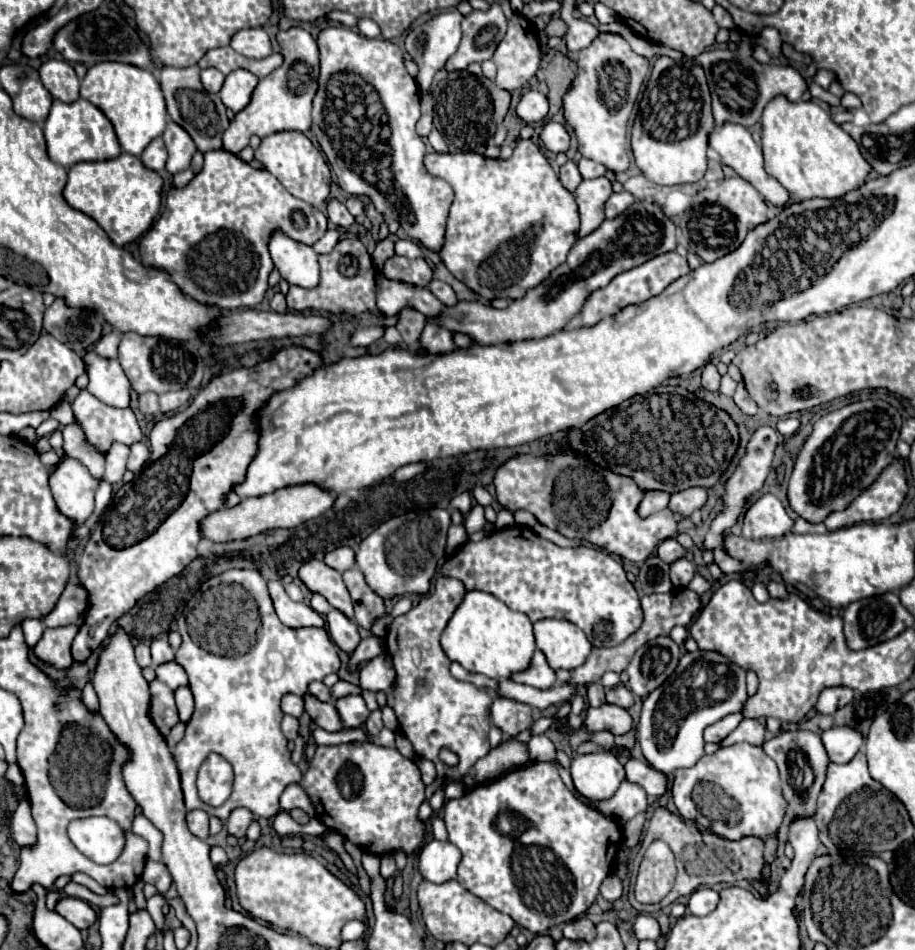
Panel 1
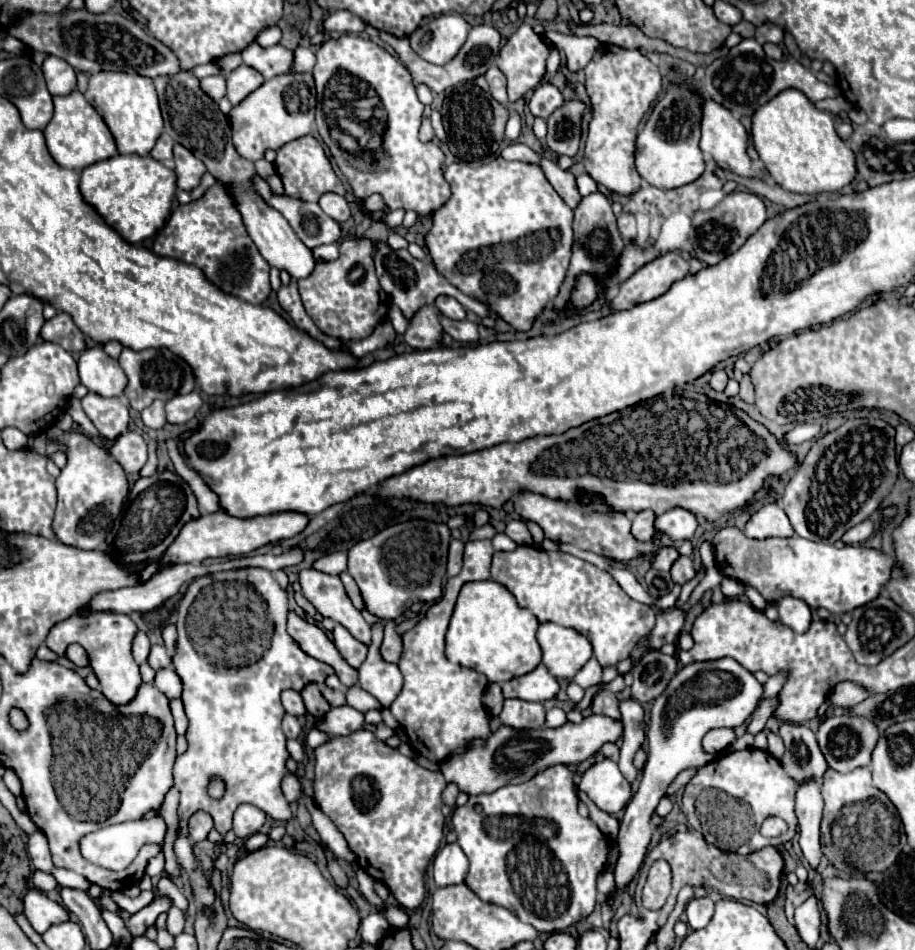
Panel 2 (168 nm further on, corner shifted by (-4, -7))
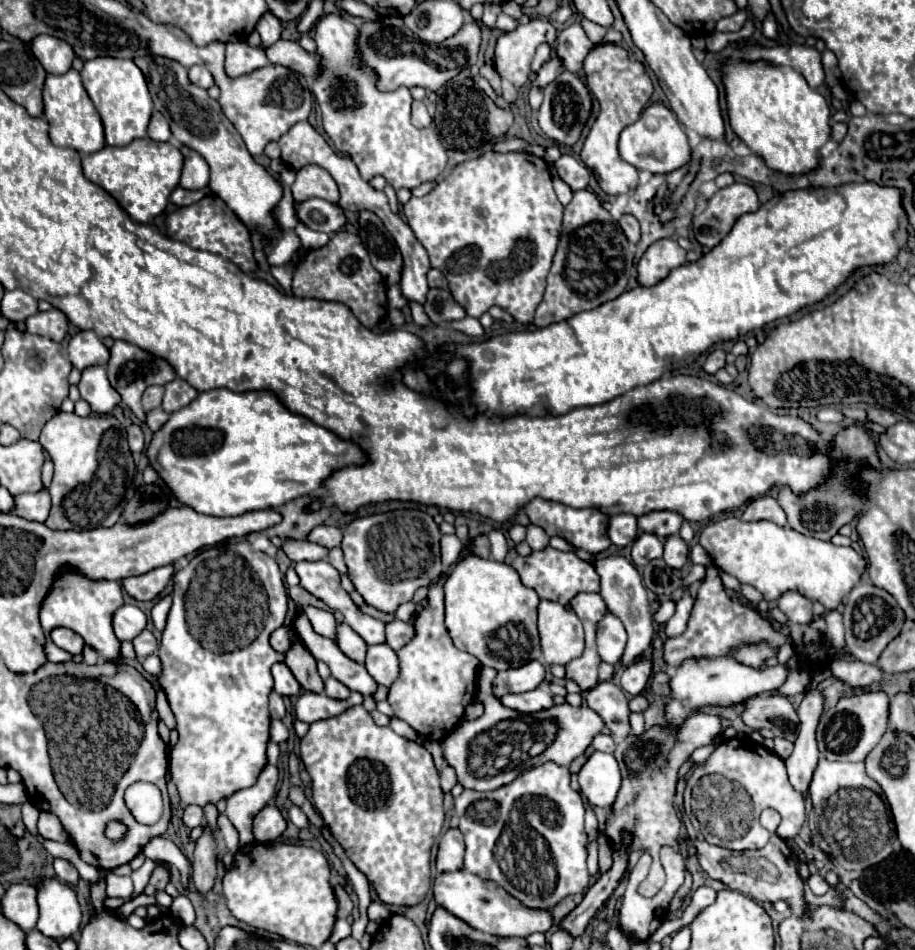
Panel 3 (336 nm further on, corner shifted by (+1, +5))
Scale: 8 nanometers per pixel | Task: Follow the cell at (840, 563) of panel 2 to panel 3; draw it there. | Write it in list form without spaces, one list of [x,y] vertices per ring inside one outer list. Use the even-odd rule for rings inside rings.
[[[731,516],[713,522],[703,528],[699,544],[717,568],[735,576],[741,584],[757,588],[767,602],[779,600],[781,594],[793,590],[809,600],[819,600],[827,610],[835,610],[867,568],[865,558],[853,548],[803,536],[789,526],[777,526],[769,520],[743,522]]]

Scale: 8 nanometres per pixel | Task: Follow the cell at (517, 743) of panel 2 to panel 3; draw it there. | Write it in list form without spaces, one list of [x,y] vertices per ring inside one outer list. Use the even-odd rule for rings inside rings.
[[[481,668],[477,678],[477,698],[485,706],[485,712],[477,720],[461,720],[453,732],[443,740],[443,754],[449,766],[455,768],[459,784],[473,790],[495,790],[511,784],[525,770],[541,766],[545,762],[555,762],[557,766],[569,766],[577,756],[581,756],[591,744],[593,736],[601,732],[603,720],[587,704],[573,708],[567,702],[555,704],[553,708],[521,714],[503,706],[491,692],[495,678],[493,668]],[[543,744],[539,754],[531,756],[531,748]]]

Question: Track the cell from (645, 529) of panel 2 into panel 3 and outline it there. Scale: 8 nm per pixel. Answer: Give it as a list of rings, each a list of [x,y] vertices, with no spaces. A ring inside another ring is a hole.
[[[617,514],[609,518],[609,528],[607,528],[609,540],[615,546],[627,546],[637,538],[637,518],[629,514]]]

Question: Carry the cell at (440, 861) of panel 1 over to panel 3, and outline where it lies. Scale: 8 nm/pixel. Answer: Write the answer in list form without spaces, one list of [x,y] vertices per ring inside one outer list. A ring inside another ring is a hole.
[[[449,828],[439,842],[437,852],[437,870],[449,872],[449,870],[461,870],[463,868],[463,834],[457,828]]]

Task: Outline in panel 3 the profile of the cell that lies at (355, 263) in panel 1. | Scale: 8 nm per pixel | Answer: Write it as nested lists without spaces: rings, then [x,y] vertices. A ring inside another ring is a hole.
[[[345,230],[331,236],[331,240],[317,250],[309,250],[301,264],[293,274],[291,292],[299,298],[319,298],[319,300],[335,300],[347,304],[359,322],[367,328],[377,328],[379,322],[387,314],[387,296],[385,296],[385,280],[371,266],[369,254],[359,240],[359,236],[349,234]]]

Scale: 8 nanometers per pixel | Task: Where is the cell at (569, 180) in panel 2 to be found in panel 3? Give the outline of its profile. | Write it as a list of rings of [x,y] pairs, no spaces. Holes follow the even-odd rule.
[[[549,166],[551,168],[551,174],[553,174],[553,186],[555,186],[555,194],[557,194],[557,198],[559,198],[559,202],[563,204],[563,206],[567,206],[569,202],[571,202],[571,196],[573,196],[573,190],[555,174],[555,170],[553,170],[553,166]]]

